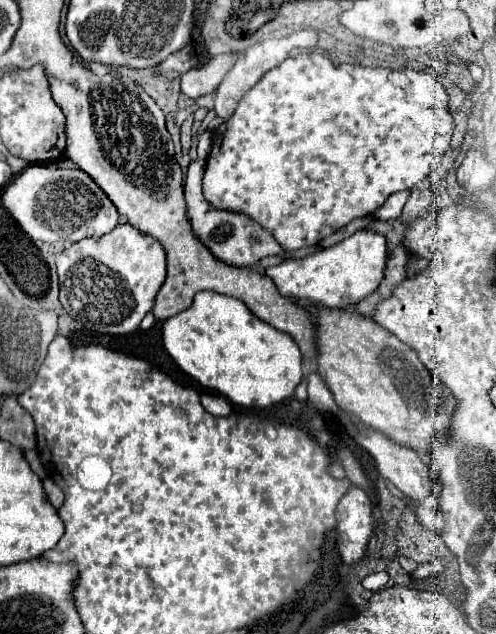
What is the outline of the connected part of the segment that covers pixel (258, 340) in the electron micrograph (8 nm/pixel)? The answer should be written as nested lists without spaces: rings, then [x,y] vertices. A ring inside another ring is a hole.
[[[198,292],[188,310],[164,322],[162,340],[186,374],[238,406],[272,406],[292,396],[302,380],[302,354],[294,338],[256,318],[236,298]]]

